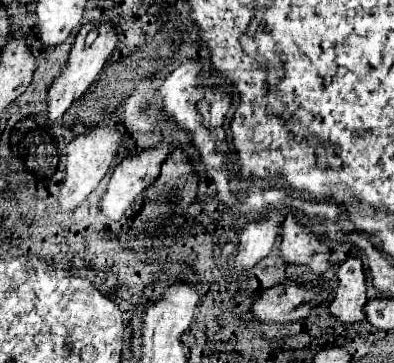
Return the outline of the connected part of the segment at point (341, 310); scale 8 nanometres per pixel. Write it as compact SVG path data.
M350 257L336 273L338 287L330 301L330 315L340 323L358 323L364 319L362 307L366 303L366 279L362 261Z

